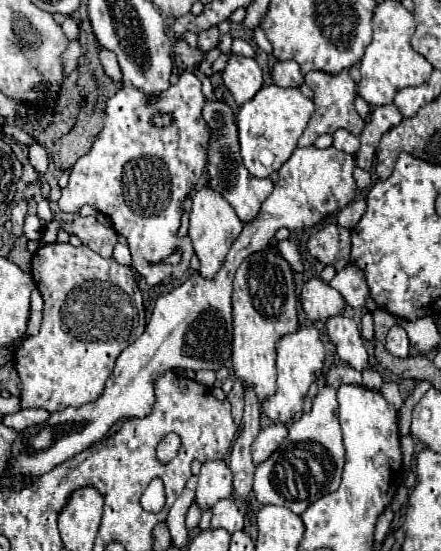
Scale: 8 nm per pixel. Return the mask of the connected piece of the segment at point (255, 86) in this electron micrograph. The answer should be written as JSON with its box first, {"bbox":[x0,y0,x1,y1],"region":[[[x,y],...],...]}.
{"bbox":[223,56,263,106],"region":[[[231,56],[223,72],[223,82],[231,90],[237,106],[241,106],[263,88],[263,72],[253,58]]]}

